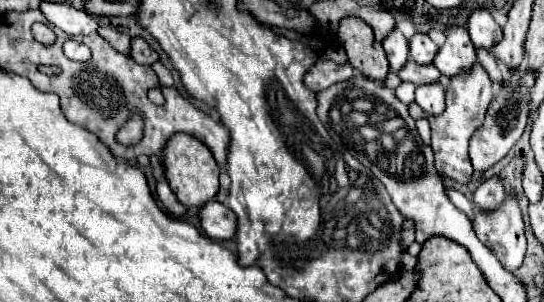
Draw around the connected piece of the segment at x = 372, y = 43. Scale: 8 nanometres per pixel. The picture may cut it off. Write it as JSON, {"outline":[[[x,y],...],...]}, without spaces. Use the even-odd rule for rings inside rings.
{"outline":[[[344,18],[338,28],[338,40],[342,42],[348,62],[366,78],[384,82],[390,72],[386,52],[382,44],[374,40],[372,28],[358,18]]]}

